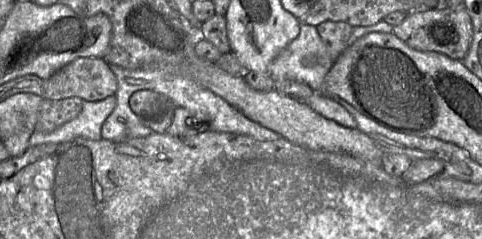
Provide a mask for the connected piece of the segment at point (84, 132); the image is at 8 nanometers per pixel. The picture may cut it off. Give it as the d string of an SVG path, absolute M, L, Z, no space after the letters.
M115 95L96 102L83 102L81 113L56 130L47 133L35 130L29 138L29 147L45 143L66 143L76 138L102 140L101 128L116 106Z

